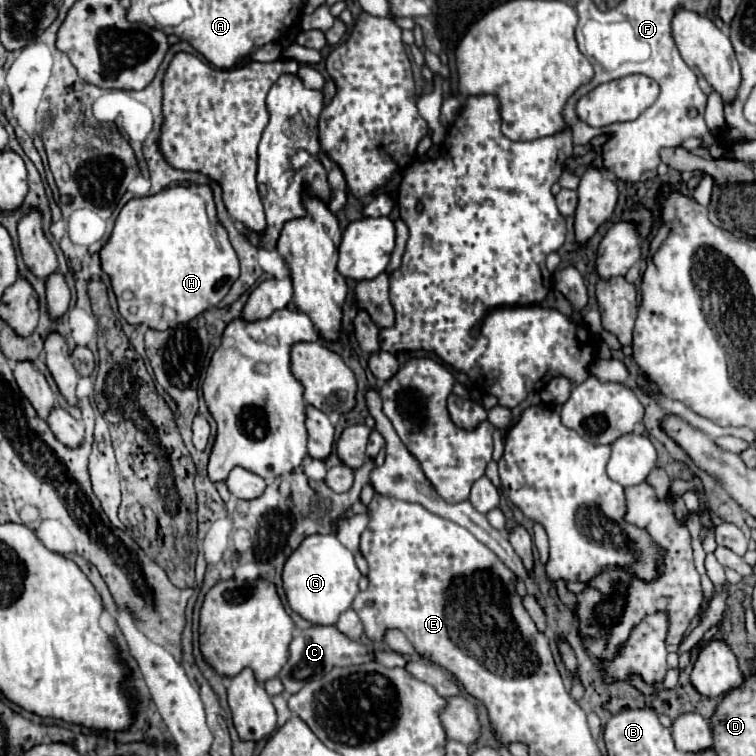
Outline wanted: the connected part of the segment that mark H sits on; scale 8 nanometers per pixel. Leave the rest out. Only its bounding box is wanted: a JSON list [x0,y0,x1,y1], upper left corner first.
[99,185,239,331]

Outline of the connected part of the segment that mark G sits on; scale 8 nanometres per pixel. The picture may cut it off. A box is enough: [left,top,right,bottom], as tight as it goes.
[281,533,361,627]

